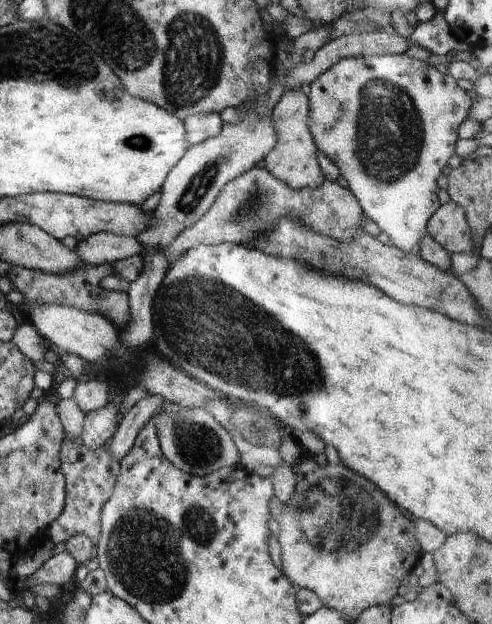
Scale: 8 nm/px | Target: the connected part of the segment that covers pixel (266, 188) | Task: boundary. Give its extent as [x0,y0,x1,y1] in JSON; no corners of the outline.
[163,166,367,266]

